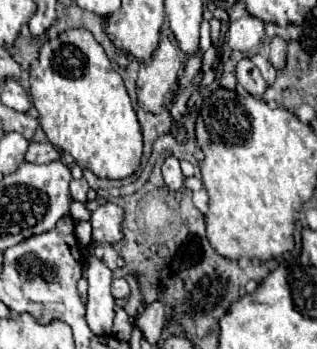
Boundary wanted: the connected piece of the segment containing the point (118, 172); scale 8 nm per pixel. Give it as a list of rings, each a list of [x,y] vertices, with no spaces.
[[[70,30],[46,40],[40,48],[38,64],[30,72],[30,84],[30,96],[40,114],[40,126],[46,138],[70,152],[78,166],[92,170],[98,178],[128,178],[138,170],[142,160],[142,132],[136,110],[120,74],[112,70],[108,56],[88,30]]]

